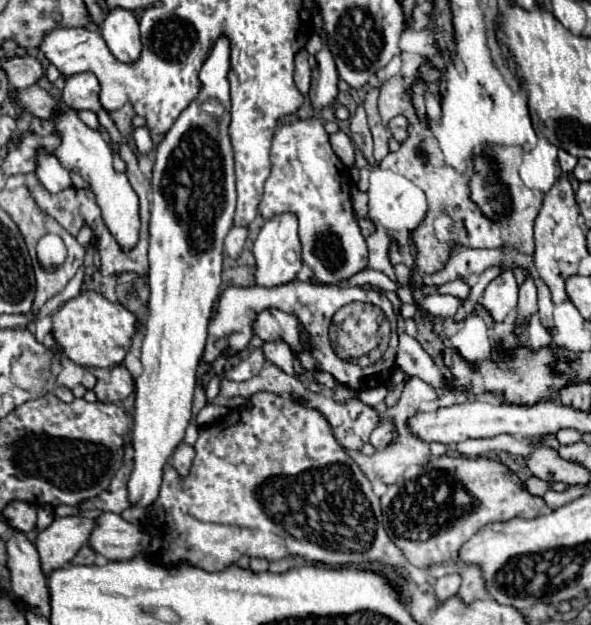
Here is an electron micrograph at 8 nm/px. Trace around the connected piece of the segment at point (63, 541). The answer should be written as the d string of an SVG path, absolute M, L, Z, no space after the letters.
M56 517L50 527L38 531L34 545L40 553L44 575L50 575L50 571L66 567L74 559L78 549L88 541L92 529L94 529L92 519Z

